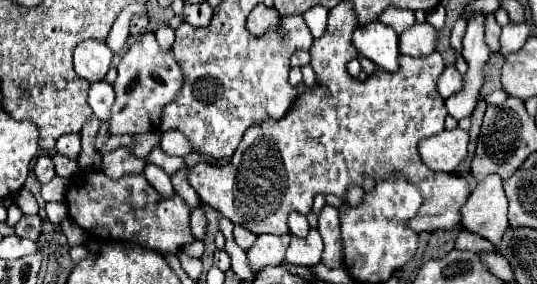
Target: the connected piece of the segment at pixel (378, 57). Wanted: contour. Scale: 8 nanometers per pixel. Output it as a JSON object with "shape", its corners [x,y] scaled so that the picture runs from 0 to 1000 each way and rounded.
{"shape":[[[687,77],[680,92],[669,92],[657,113],[657,155],[669,190],[683,197],[706,239],[721,254],[743,246],[743,120],[732,99],[709,77]]]}

